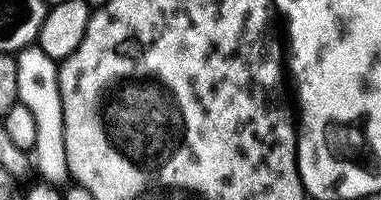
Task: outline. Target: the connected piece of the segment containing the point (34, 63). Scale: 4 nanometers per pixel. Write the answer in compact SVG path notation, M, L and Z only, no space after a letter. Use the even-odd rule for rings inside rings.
M33 44L16 54L18 64L19 102L34 115L34 124L38 128L38 140L34 151L34 166L41 179L52 184L67 183L70 175L66 164L66 140L64 139L64 117L60 99L60 71L57 59L51 58L39 46Z

